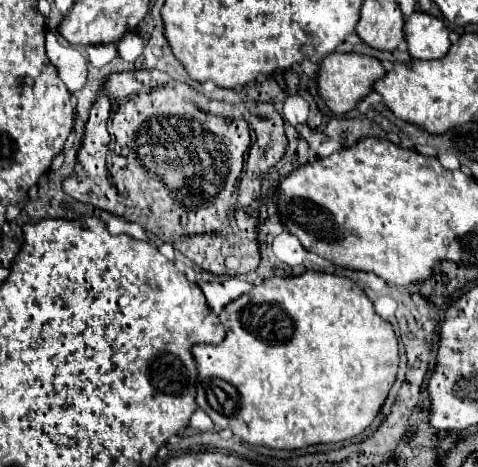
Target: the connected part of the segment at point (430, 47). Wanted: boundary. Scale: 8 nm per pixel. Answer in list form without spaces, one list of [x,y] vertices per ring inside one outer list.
[[[414,12],[408,16],[404,32],[408,52],[416,60],[440,60],[452,46],[446,24],[426,12]]]

